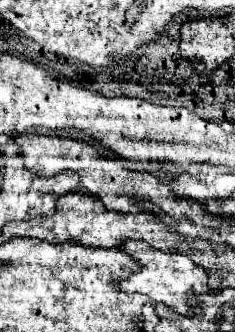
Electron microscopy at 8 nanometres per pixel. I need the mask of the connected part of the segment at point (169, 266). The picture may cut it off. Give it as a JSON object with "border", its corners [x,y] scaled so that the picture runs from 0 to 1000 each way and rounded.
{"border":[[[523,723],[506,735],[506,747],[532,765],[549,765],[600,801],[591,819],[566,819],[549,837],[506,849],[515,880],[617,886],[651,916],[702,916],[728,934],[770,940],[770,946],[813,946],[813,928],[796,922],[796,910],[804,904],[838,910],[847,886],[915,886],[881,861],[881,837],[889,837],[881,819],[864,807],[847,807],[804,771],[753,765],[753,759],[685,759],[685,753],[660,753],[643,741],[600,747],[600,735],[617,735],[617,729],[600,729],[600,723]]]}

